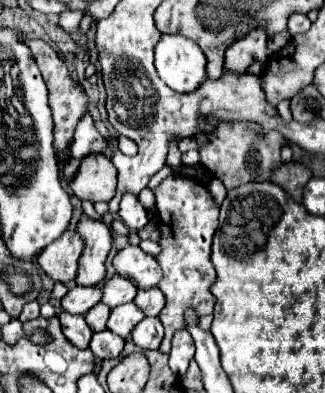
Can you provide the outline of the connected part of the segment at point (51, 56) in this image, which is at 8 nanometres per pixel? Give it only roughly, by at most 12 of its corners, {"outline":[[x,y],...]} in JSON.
{"outline":[[28,40],[50,90],[54,146],[70,144],[88,96],[46,42]]}

